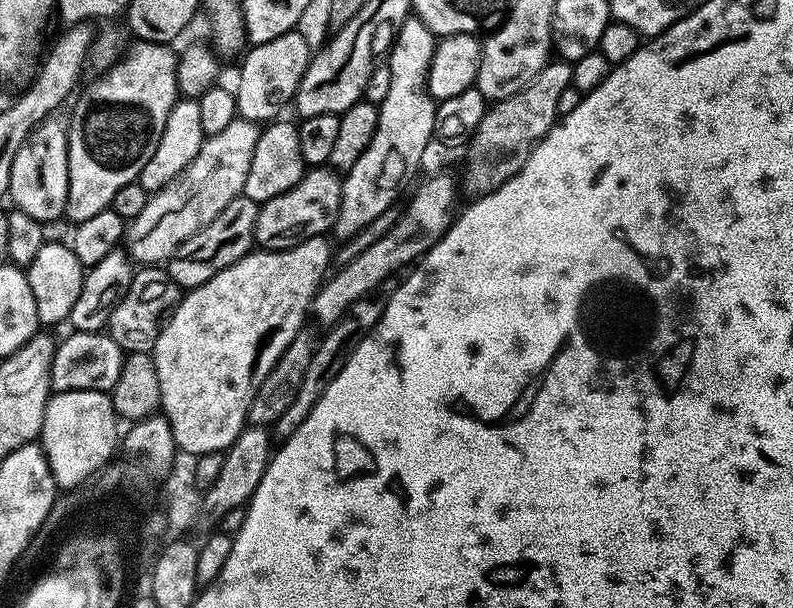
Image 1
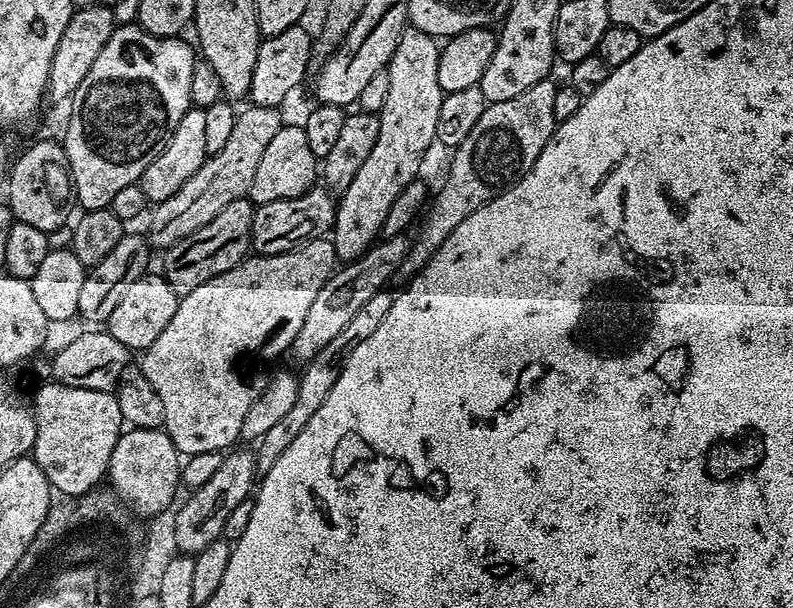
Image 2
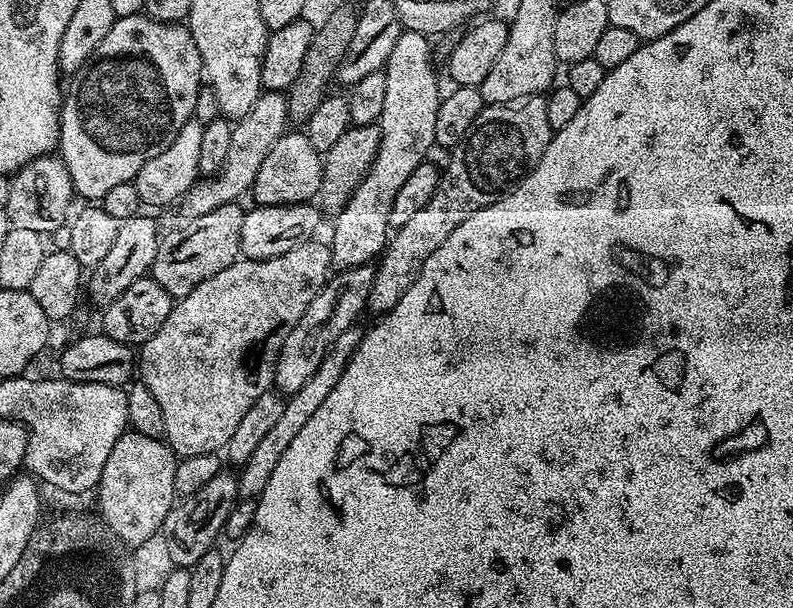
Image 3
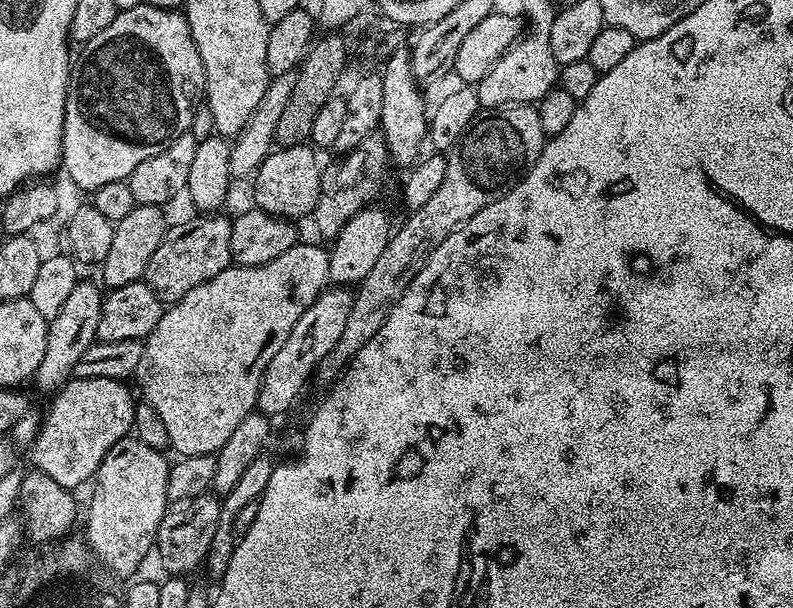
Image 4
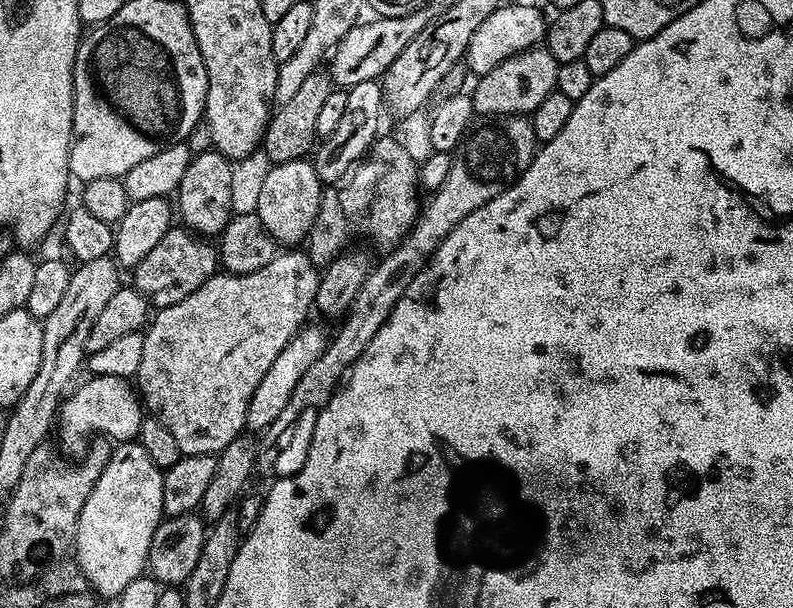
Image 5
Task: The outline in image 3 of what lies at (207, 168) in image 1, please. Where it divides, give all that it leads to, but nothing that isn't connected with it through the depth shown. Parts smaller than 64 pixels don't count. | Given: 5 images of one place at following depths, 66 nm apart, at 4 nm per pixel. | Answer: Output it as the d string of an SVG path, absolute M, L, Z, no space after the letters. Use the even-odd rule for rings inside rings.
M261 91L260 97L254 106L250 106L247 114L232 124L230 151L226 153L226 162L219 172L211 178L201 179L184 196L182 208L188 211L187 215L194 217L210 214L218 210L218 206L237 203L241 199L239 196L247 197L252 191L254 178L258 178L258 169L262 167L266 154L270 154L270 146L278 142L289 124L287 95L284 92Z

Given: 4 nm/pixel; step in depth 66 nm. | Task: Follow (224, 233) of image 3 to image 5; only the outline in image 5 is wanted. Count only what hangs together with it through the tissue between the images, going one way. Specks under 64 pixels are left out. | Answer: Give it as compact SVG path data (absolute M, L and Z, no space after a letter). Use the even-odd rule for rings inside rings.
M187 227L169 228L162 242L158 242L158 246L154 246L154 250L150 250L150 254L146 254L146 258L136 264L131 273L131 283L145 296L153 309L169 308L182 302L182 298L194 294L202 282L217 275L218 252L213 245L211 248L208 244L211 243L205 237Z

